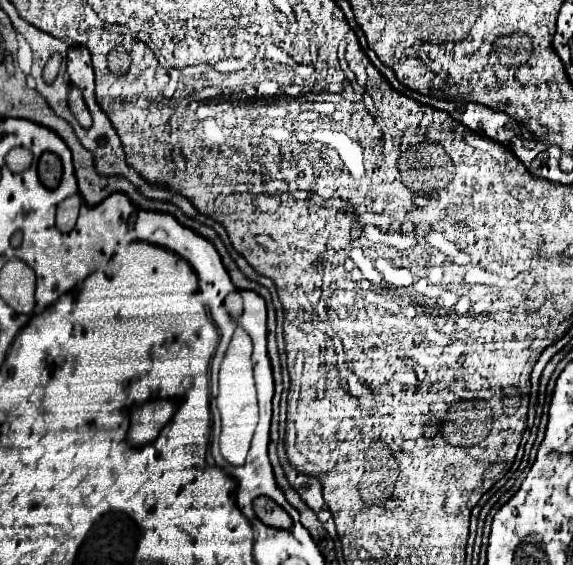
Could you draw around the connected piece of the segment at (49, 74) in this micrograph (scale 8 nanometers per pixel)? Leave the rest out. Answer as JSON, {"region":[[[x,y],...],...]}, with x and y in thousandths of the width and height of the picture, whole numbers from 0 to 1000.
{"region":[[[91,96],[91,103],[80,110],[80,120],[73,124],[77,145],[94,145],[94,138],[101,135],[101,124],[105,124],[105,99]]]}

